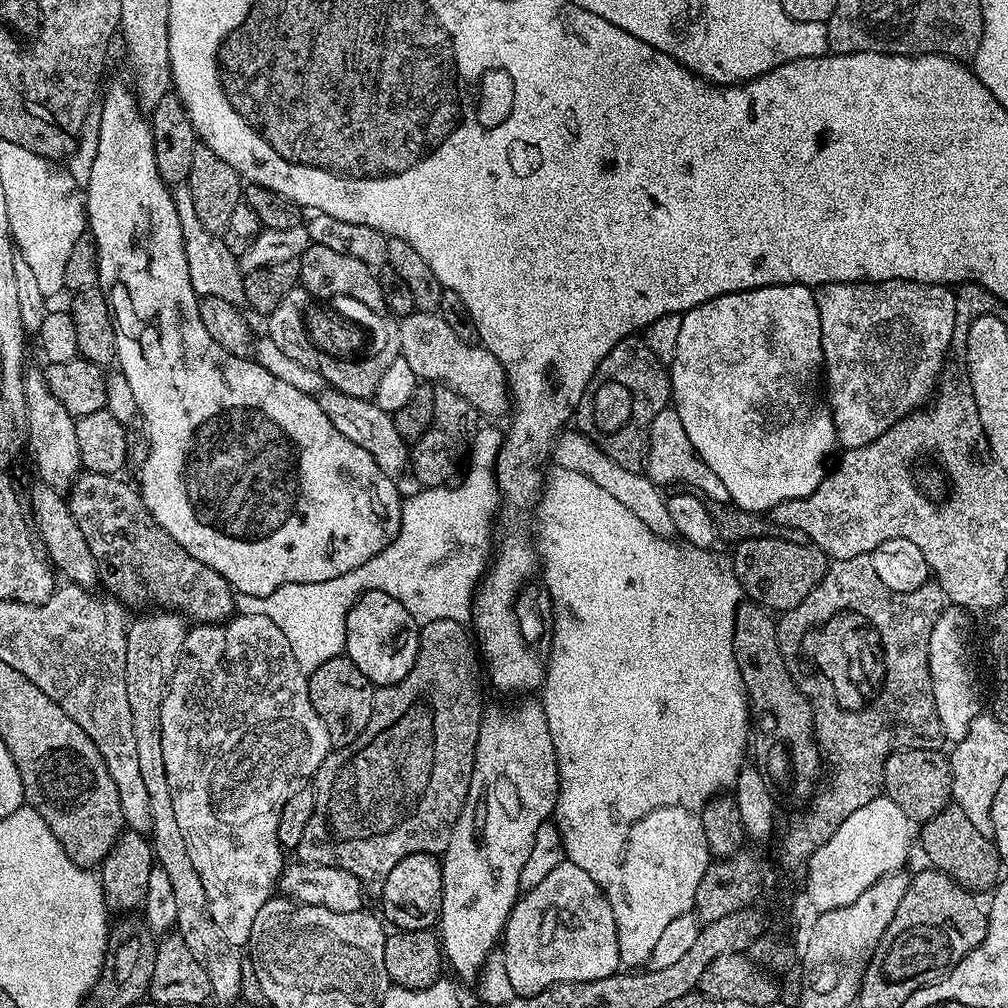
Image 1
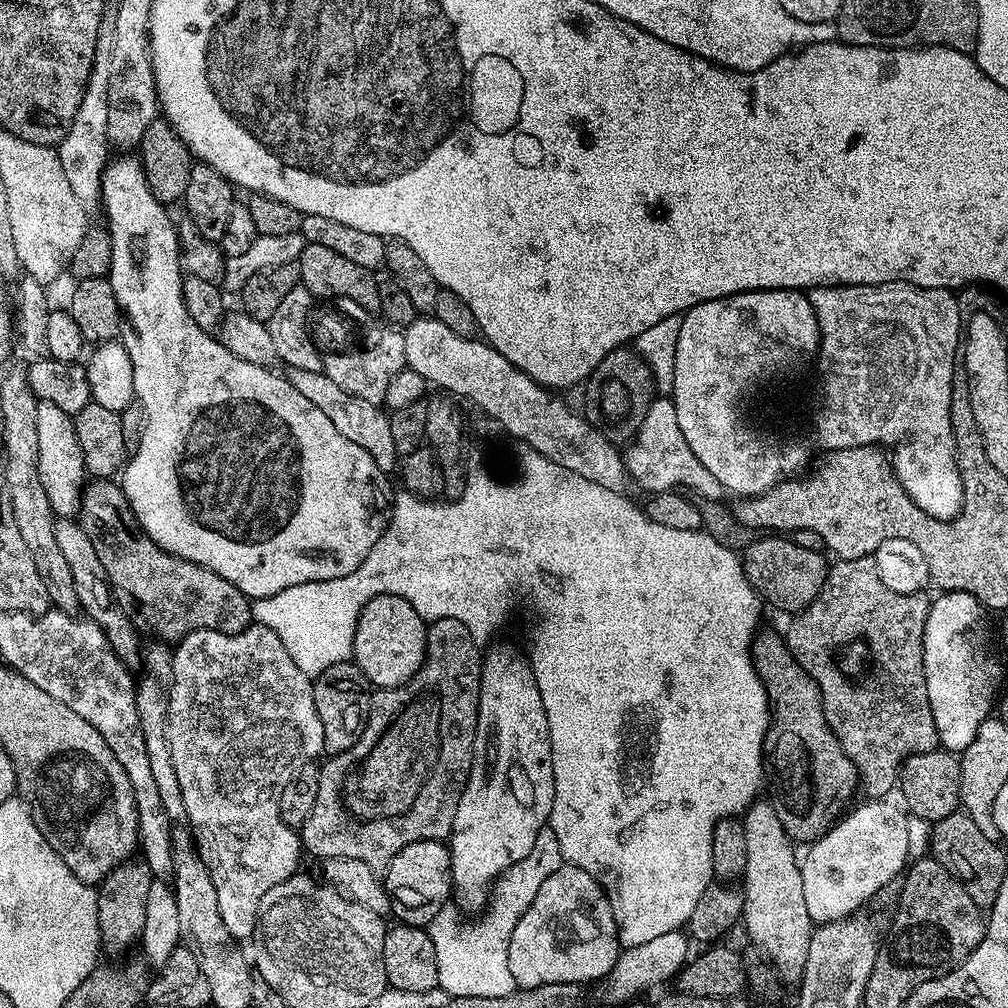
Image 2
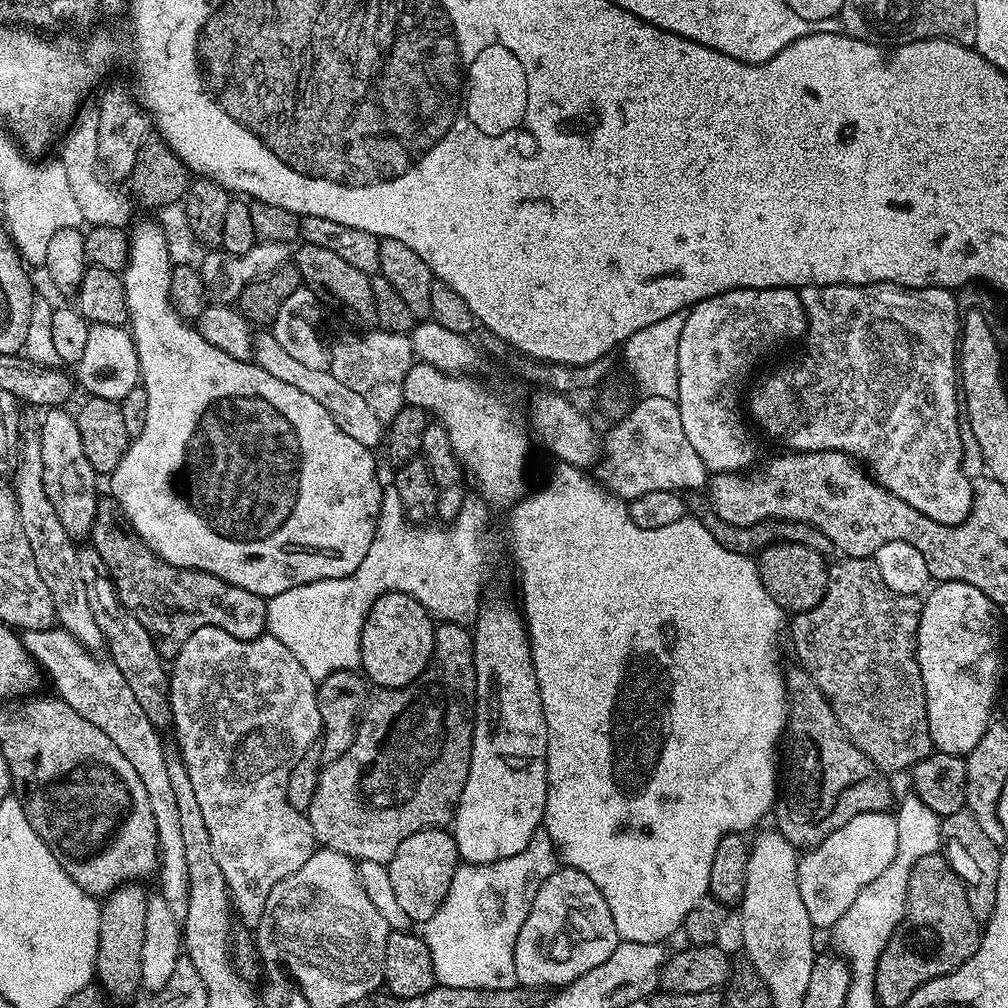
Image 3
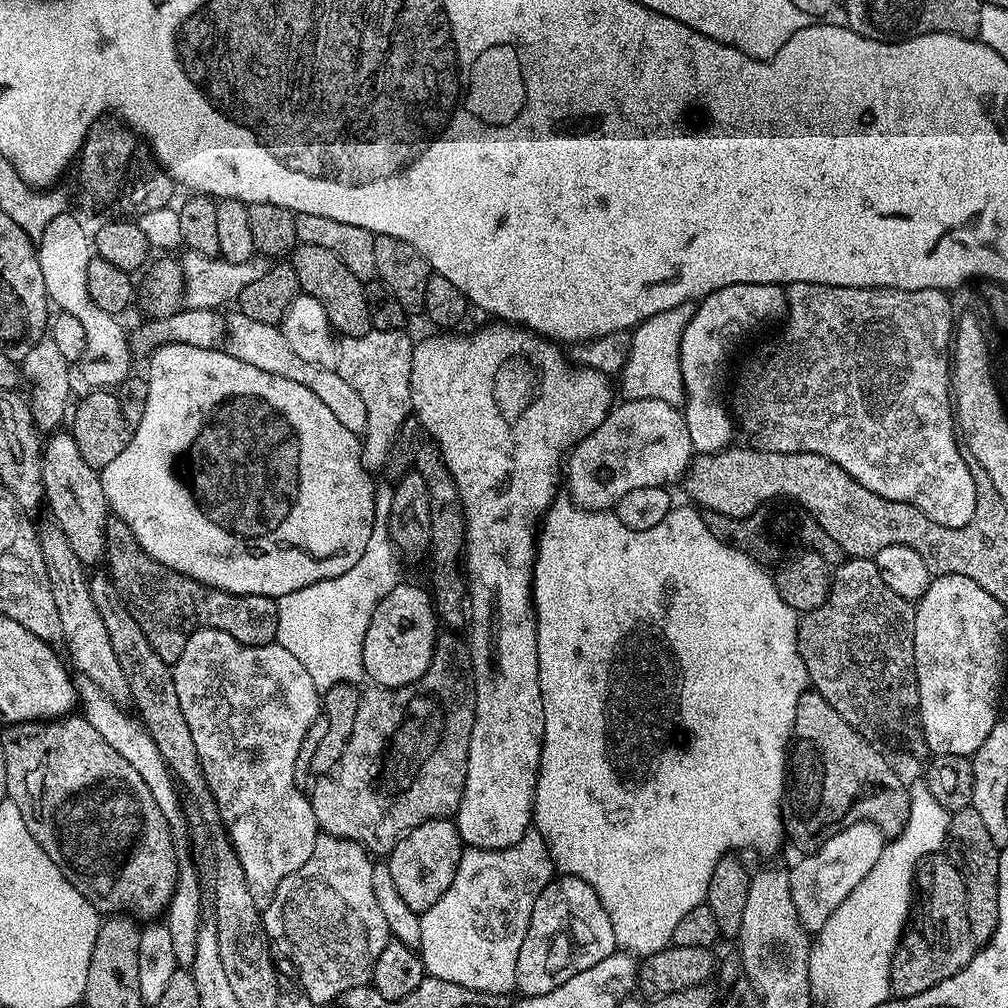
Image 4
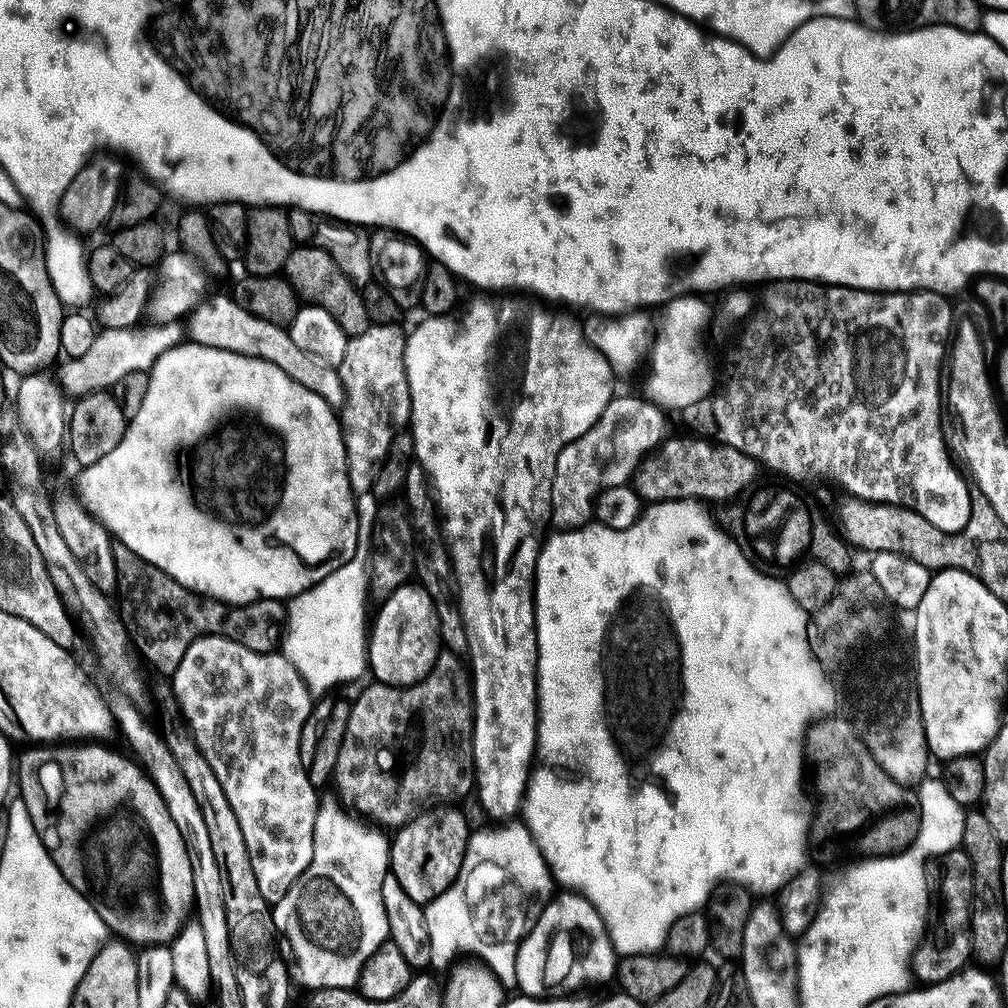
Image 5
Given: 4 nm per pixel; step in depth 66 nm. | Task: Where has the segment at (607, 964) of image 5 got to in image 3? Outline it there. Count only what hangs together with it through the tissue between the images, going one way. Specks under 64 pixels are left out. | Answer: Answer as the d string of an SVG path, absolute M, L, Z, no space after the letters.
M567 866L557 867L546 882L534 894L534 906L530 906L530 914L526 914L526 922L522 930L518 930L518 942L514 946L514 970L517 985L537 990L559 989L574 978L586 974L586 970L594 970L594 966L602 966L614 954L617 944L621 941L616 933L614 918L610 914L610 906L606 906L606 898L602 898L602 890L586 878L578 870Z

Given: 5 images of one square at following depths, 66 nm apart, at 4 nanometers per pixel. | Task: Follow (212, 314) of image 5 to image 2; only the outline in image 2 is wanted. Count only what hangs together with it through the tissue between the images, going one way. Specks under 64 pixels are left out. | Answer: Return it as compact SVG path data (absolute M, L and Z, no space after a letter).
M288 368L286 375L294 386L294 390L298 390L298 394L310 398L310 402L314 402L314 406L318 406L318 410L322 410L322 414L326 414L326 418L330 418L330 422L334 422L334 430L338 430L338 434L342 434L342 438L362 446L362 450L366 450L370 454L370 458L376 460L376 465L380 468L381 473L388 474L388 472L397 471L398 453L394 446L394 438L390 434L387 411L381 410L377 405L366 402L362 398L346 394L346 390L342 390L342 386L330 382L330 378L324 371L311 372L310 370Z

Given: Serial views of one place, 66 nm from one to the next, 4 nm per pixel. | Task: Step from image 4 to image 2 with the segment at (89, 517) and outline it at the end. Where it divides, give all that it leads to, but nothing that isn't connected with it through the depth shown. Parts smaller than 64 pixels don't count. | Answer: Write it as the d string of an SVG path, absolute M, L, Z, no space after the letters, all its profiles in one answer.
M41 400L38 410L38 475L50 500L55 515L72 518L79 513L88 471L82 458L82 446L78 446L78 434L73 417L66 415L48 400Z

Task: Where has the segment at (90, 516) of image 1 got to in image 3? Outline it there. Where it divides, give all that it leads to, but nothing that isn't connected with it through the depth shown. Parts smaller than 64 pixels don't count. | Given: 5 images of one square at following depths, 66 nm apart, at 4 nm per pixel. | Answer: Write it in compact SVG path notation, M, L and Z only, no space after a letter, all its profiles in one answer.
M105 498L97 503L90 544L98 550L98 554L102 554L102 562L106 562L106 570L110 570L110 578L122 606L126 606L126 610L130 610L130 614L146 626L161 656L175 658L186 638L190 638L194 630L206 626L226 630L226 634L239 640L253 640L265 635L268 626L268 602L265 597L242 590L242 586L234 586L209 572L200 572L196 568L175 568L157 552L150 550L145 540L141 540L116 500Z

